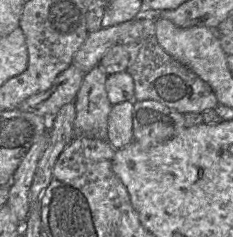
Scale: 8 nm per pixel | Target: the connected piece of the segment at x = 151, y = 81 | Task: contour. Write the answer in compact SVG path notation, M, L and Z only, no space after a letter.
M148 18L128 22L128 29L120 36L118 44L122 45L129 54L126 72L134 82L134 100L157 100L179 113L202 113L214 109L217 98L211 87L194 71L171 57L158 43L155 34L155 20Z

